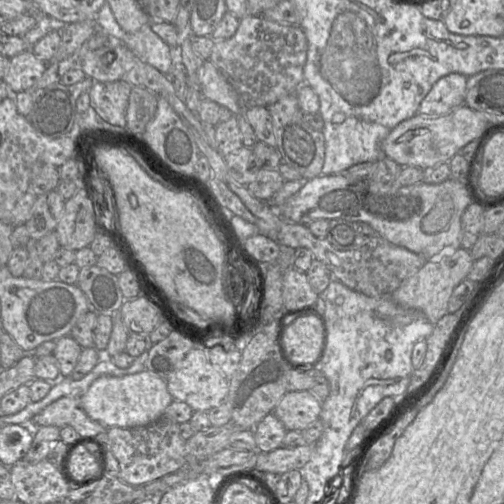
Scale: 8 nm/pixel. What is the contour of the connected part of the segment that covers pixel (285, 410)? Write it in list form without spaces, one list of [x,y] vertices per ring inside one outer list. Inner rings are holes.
[[[287,391],[273,414],[287,431],[302,431],[320,418],[322,402],[311,391]]]

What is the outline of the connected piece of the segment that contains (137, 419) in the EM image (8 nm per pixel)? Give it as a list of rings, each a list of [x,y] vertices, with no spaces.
[[[147,370],[122,377],[101,376],[79,399],[87,416],[105,428],[150,425],[164,417],[166,409],[174,401],[166,381]]]

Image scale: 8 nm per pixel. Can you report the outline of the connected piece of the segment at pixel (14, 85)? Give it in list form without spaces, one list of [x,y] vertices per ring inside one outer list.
[[[27,49],[10,58],[3,81],[9,86],[11,94],[34,90],[46,68],[47,62],[38,58],[31,49]]]

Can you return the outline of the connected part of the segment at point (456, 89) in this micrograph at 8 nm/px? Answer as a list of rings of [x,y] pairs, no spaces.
[[[450,73],[438,79],[421,101],[418,114],[439,116],[465,103],[466,76]]]

